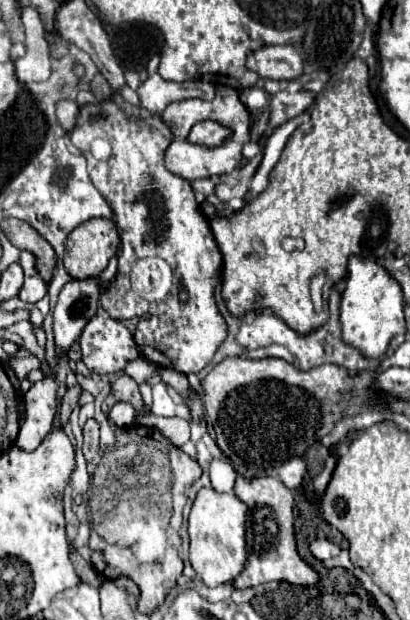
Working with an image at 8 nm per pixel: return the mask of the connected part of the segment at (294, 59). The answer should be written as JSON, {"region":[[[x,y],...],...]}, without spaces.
{"region":[[[263,46],[247,58],[247,68],[261,78],[271,80],[295,80],[303,74],[303,60],[295,46]]]}

